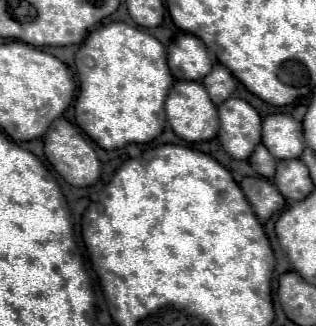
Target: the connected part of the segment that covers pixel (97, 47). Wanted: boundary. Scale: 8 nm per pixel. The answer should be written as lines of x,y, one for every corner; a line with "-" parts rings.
111,22
95,28
76,55
79,96
75,120
81,130
105,150
125,144
155,140
165,126
165,98
173,86
163,44
149,32
125,22

